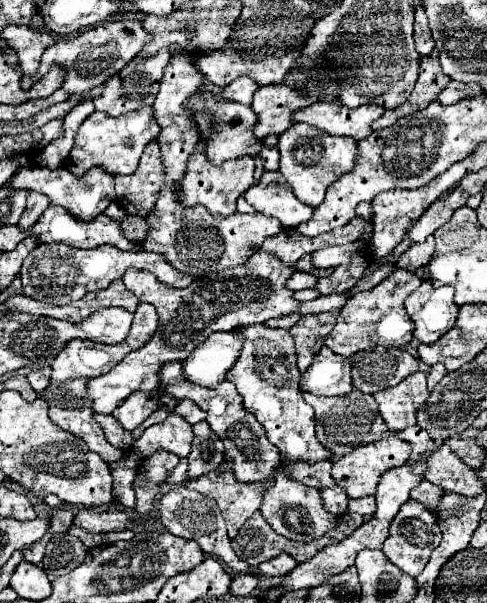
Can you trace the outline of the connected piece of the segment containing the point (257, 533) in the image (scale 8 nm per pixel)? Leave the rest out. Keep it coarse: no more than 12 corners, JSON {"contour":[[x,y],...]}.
{"contour":[[255,512],[233,538],[233,550],[249,566],[289,554],[307,562],[333,536],[313,544],[291,542]]}

